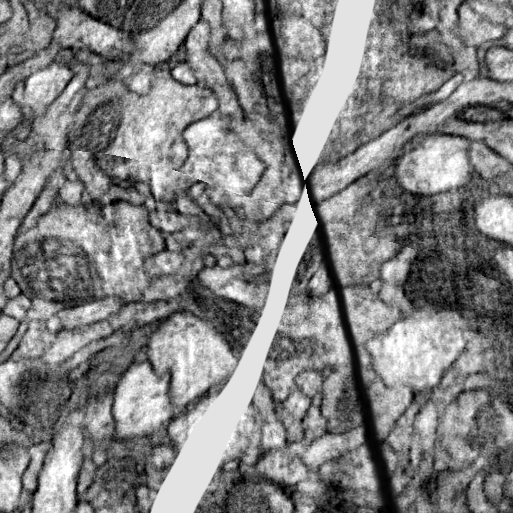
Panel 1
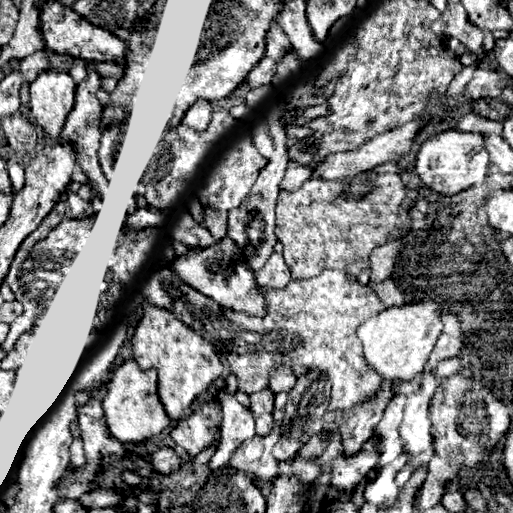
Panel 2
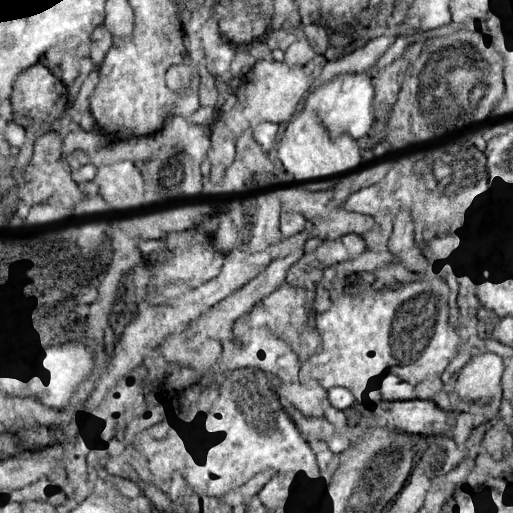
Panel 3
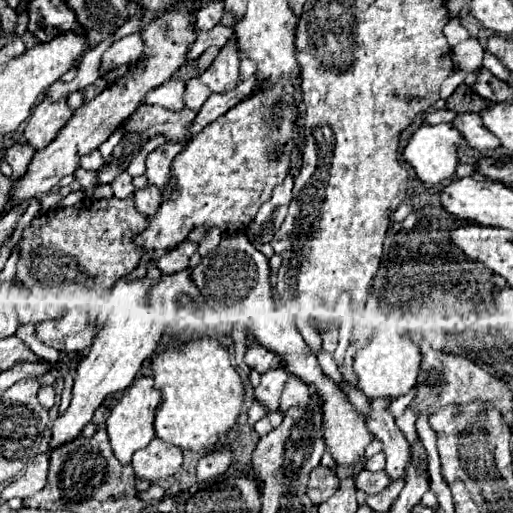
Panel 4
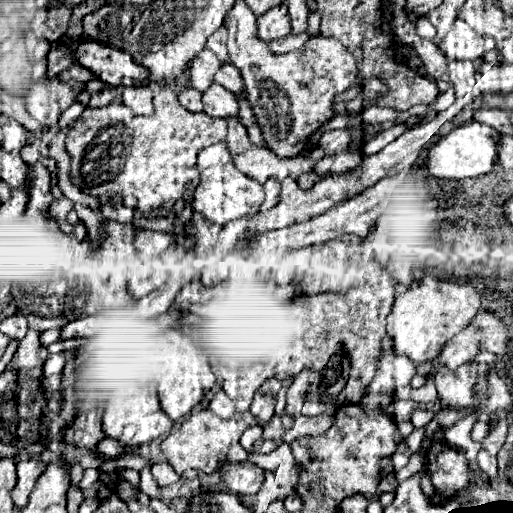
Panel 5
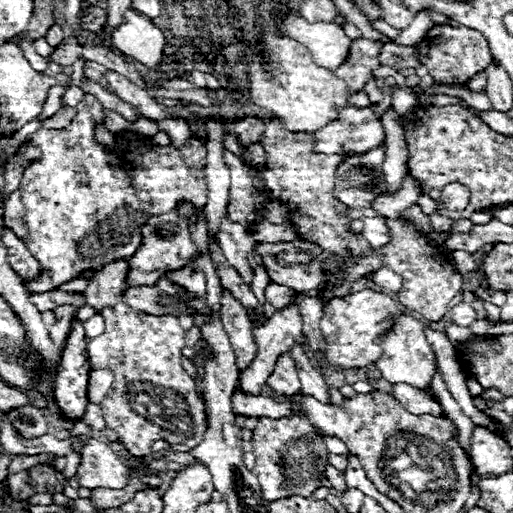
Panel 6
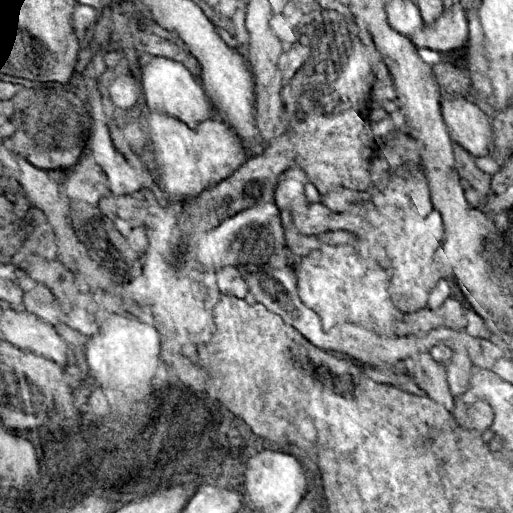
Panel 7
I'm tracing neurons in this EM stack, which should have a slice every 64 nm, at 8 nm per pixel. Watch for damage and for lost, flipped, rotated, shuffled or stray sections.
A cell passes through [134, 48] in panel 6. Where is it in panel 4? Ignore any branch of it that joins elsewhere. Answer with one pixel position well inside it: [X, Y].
[433, 149]

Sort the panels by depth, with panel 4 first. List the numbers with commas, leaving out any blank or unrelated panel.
4, 7, 2, 1, 5, 3, 6

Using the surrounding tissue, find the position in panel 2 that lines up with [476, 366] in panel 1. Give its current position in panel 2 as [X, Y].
[455, 350]

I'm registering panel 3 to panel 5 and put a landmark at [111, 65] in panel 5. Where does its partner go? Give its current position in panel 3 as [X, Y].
[427, 417]

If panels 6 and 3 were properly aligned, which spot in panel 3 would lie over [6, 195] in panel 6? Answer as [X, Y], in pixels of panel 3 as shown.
[220, 507]

